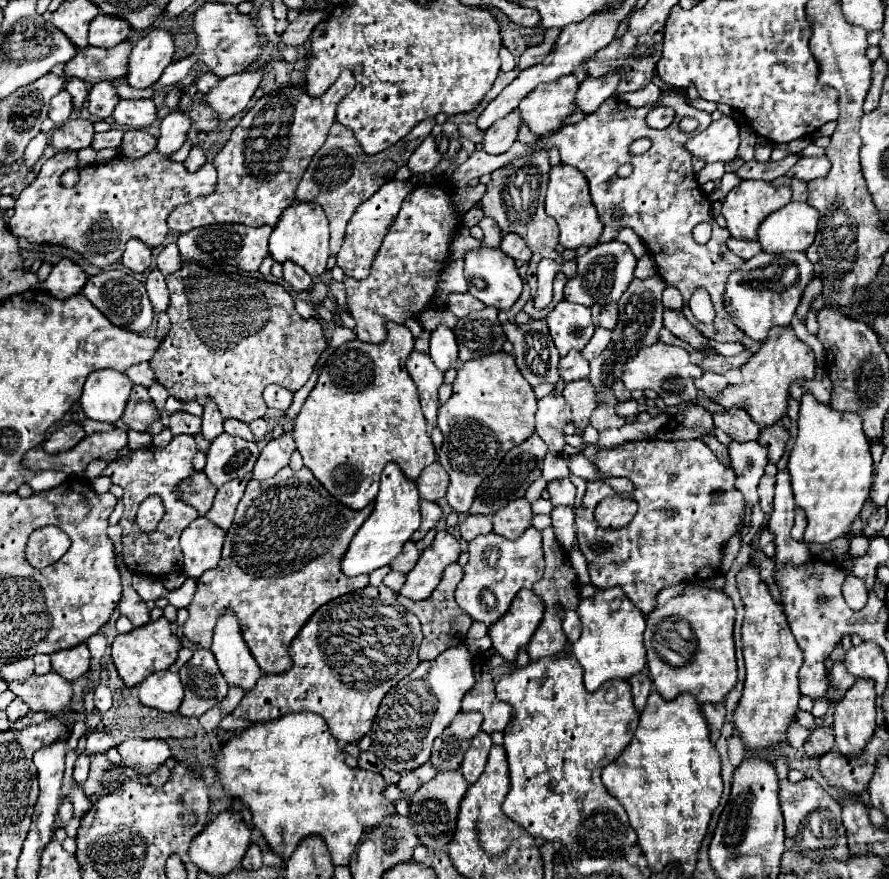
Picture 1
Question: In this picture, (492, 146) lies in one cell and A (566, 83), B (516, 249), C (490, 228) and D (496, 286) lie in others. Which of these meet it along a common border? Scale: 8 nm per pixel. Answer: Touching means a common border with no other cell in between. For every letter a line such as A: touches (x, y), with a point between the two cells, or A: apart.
A: touches (520, 116)
B: apart
C: apart
D: apart

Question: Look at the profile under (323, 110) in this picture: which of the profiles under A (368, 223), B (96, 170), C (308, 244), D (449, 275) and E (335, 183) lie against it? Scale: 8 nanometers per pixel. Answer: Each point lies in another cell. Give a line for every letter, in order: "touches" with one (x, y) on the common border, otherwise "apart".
A: apart
B: touches (195, 198)
C: touches (282, 211)
D: apart
E: touches (311, 158)

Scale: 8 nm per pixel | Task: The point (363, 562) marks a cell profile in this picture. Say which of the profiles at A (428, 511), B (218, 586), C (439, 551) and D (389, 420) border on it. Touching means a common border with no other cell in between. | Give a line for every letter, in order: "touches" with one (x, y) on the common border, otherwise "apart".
A: touches (420, 520)
B: touches (348, 547)
C: apart
D: touches (382, 471)

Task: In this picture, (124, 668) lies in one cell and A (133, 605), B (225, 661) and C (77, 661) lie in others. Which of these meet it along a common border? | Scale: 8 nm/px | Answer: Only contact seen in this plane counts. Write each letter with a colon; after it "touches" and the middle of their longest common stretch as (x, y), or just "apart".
A: touches (141, 624)
B: apart
C: apart

